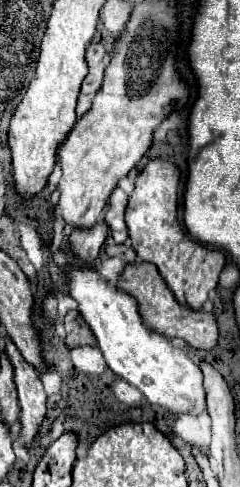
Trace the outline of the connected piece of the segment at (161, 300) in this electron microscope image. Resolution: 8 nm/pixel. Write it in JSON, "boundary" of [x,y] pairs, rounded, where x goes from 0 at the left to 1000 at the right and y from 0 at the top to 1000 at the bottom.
{"boundary":[[[621,538],[529,542],[479,587],[496,595],[563,608],[596,661],[621,674],[638,674],[646,682],[663,682],[663,686],[679,686],[696,694],[754,694],[779,706],[796,706],[804,715],[838,715],[838,719],[879,719],[904,706],[904,661],[896,661],[888,645],[863,645],[846,637],[813,641],[796,632],[746,628],[729,620],[729,608],[696,591],[688,575],[663,567],[646,542],[621,542]]]}

